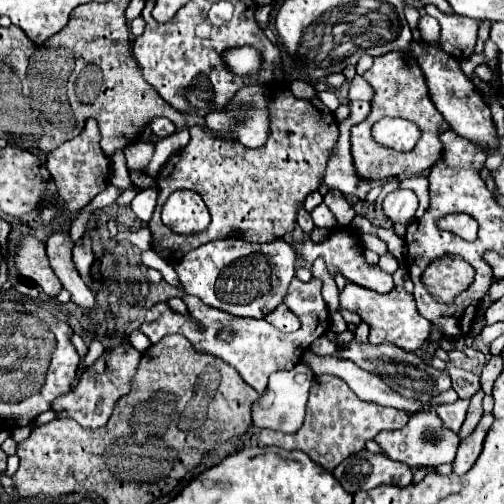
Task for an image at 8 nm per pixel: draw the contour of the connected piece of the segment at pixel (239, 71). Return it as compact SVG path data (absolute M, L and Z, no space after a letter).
M236 46L222 52L222 62L236 76L256 76L262 68L262 54L252 46Z

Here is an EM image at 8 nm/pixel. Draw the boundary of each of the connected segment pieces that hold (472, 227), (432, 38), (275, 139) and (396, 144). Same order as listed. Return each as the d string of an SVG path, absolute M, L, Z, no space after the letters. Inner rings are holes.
M450 214L450 216L442 218L438 222L438 226L446 228L446 230L452 230L456 236L460 236L468 242L476 240L476 236L478 236L478 224L468 214Z
M427 14L424 16L420 16L418 29L420 31L421 37L428 44L432 46L439 45L438 42L440 39L440 25L435 18Z
M282 92L270 102L270 120L272 120L272 136L268 138L266 146L262 148L244 148L234 138L224 138L218 134L208 132L202 126L190 128L190 142L180 152L172 154L168 162L162 166L156 184L158 184L158 204L156 210L148 222L148 228L152 232L152 250L162 256L168 264L178 264L190 250L212 242L212 240L224 240L224 238L240 238L244 242L270 242L278 236L290 234L296 228L296 212L298 204L304 202L304 198L318 190L320 178L326 170L326 160L338 140L338 122L332 116L332 112L322 104L320 98L312 100L298 100L292 96L292 92ZM174 190L194 190L198 192L212 216L212 222L208 230L196 236L182 236L174 234L170 228L166 228L160 220L160 210L164 206L164 200Z
M382 118L372 127L373 139L396 151L412 150L420 135L420 128L416 128L416 124L400 118Z

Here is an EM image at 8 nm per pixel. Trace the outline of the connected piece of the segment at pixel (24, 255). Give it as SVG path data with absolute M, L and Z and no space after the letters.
M24 236L24 238L20 238L20 248L16 252L18 252L16 266L18 266L20 274L34 280L50 296L58 296L62 286L60 286L60 280L56 278L56 274L52 272L44 244L40 240L36 240L34 236Z

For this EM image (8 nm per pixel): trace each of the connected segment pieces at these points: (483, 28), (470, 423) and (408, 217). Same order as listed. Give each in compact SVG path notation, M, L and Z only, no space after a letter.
M484 21L479 23L478 40L476 44L476 54L482 54L484 52L484 44L489 39L491 23L490 21Z
M480 390L478 394L474 394L474 396L470 398L470 408L468 408L466 420L464 420L464 424L462 424L460 432L458 432L460 440L468 438L468 436L470 436L470 432L472 432L472 430L476 428L476 424L480 422L480 418L482 418L482 396L484 396L484 392Z
M394 190L382 202L384 214L394 224L410 224L418 210L418 196L414 190Z

